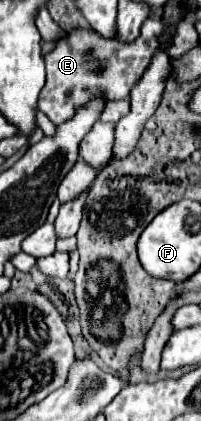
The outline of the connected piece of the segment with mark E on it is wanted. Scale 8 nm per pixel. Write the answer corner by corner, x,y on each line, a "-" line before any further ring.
148,18
142,24
142,32
134,42
124,44
118,40
106,40
102,46
102,56
98,32
86,28
70,30
62,40
56,40
54,48
44,56
46,86
42,88
38,108
52,120
52,124
62,124
70,120
78,108
86,106
98,96
104,96
106,100
128,98
132,86
138,82
138,78
142,78
144,70
150,66
165,28
166,24
158,18

